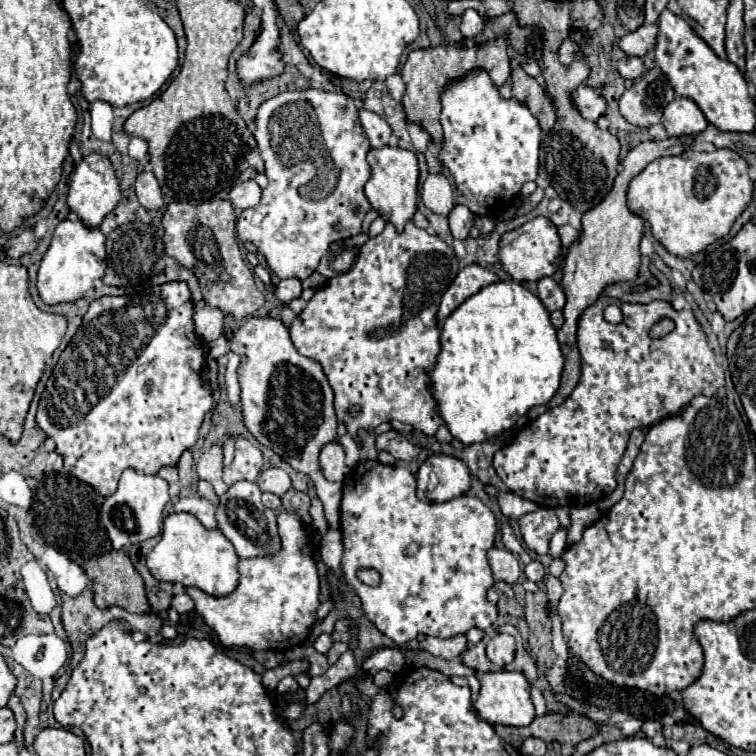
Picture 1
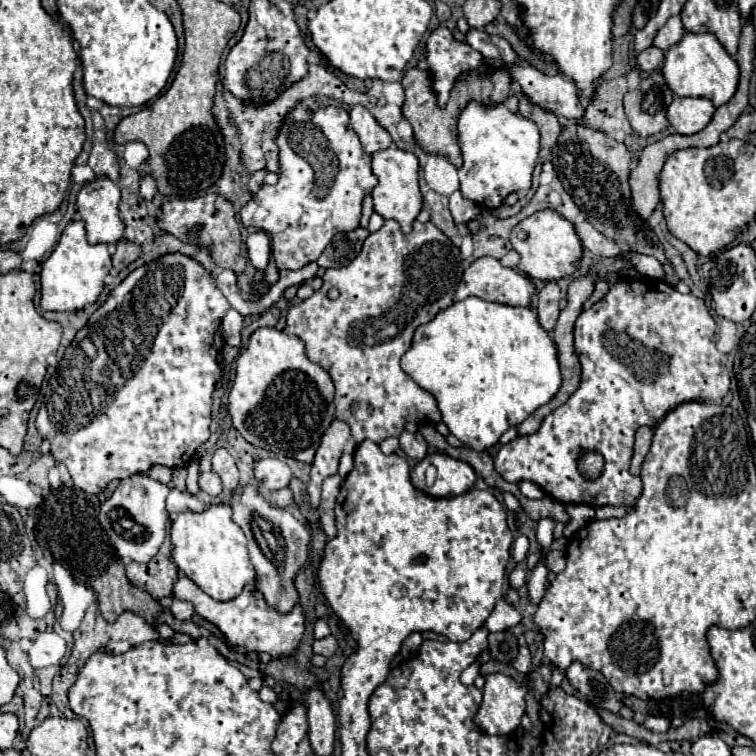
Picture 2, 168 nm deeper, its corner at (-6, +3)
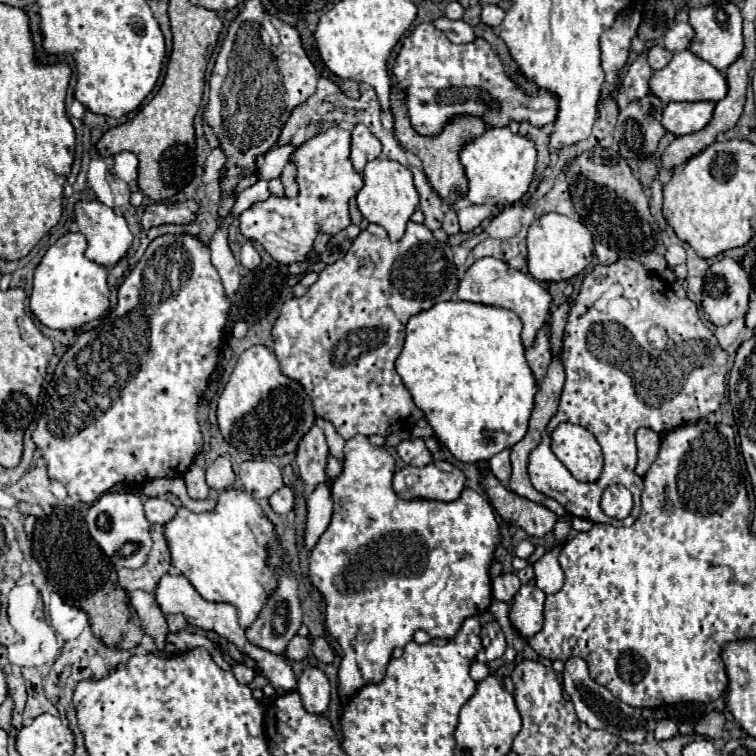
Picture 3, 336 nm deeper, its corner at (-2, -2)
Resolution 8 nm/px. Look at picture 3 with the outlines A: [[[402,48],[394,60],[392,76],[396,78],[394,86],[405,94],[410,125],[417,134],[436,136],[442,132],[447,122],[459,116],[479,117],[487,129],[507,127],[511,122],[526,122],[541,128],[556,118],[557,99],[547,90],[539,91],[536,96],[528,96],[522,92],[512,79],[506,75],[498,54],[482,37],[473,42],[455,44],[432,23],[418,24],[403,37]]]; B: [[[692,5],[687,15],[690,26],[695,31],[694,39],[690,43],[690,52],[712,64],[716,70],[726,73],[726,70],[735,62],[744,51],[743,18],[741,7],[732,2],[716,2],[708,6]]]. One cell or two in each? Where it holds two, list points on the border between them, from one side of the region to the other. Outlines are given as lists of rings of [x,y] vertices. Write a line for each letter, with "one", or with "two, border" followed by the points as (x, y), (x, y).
A: one
B: one

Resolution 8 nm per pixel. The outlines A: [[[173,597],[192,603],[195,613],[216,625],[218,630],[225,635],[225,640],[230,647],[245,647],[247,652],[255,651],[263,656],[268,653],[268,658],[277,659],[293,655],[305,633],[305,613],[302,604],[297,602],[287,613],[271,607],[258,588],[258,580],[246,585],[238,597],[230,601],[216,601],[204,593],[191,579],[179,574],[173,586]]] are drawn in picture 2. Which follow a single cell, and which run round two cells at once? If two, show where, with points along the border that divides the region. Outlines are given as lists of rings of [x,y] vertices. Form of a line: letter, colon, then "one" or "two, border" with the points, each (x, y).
A: one

